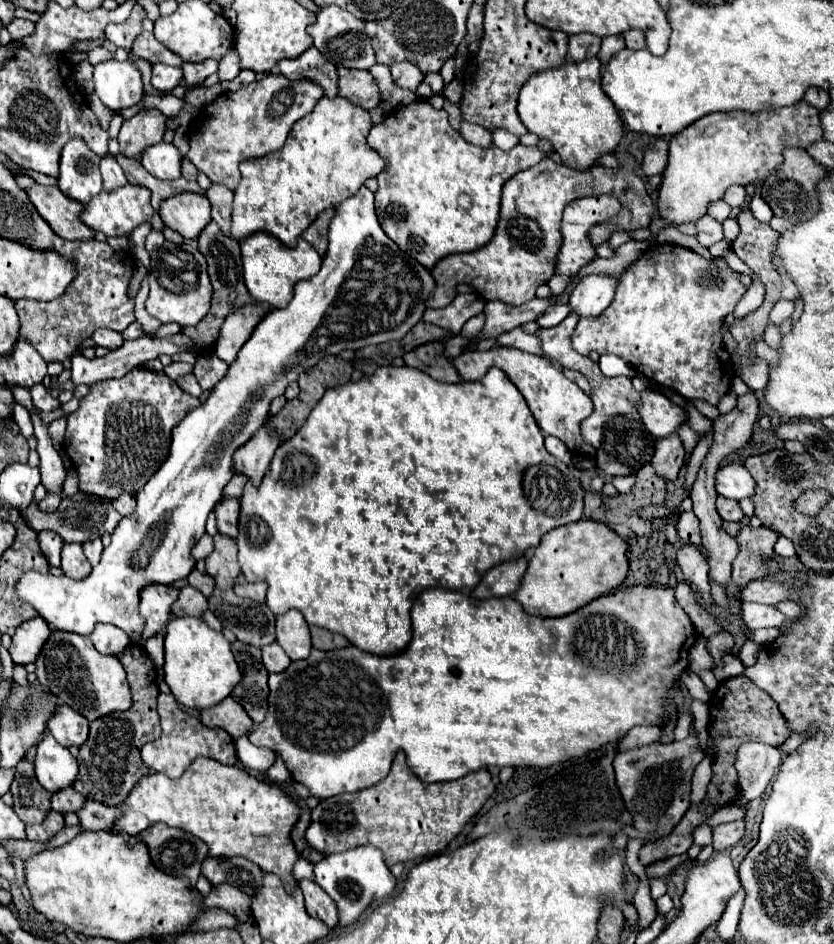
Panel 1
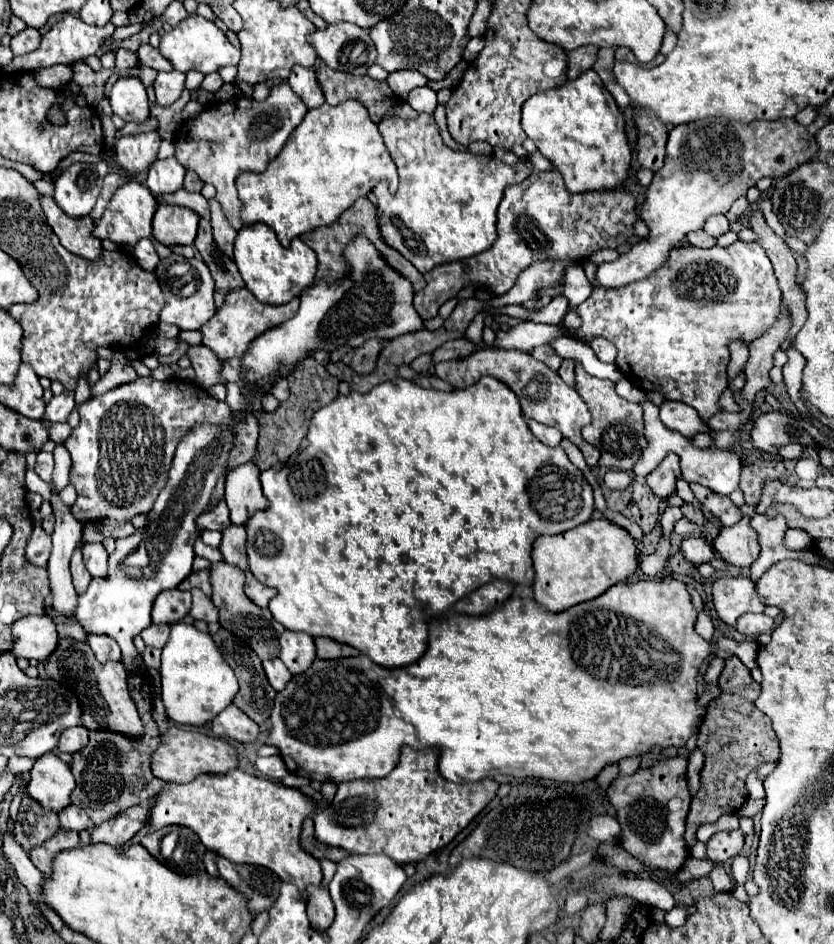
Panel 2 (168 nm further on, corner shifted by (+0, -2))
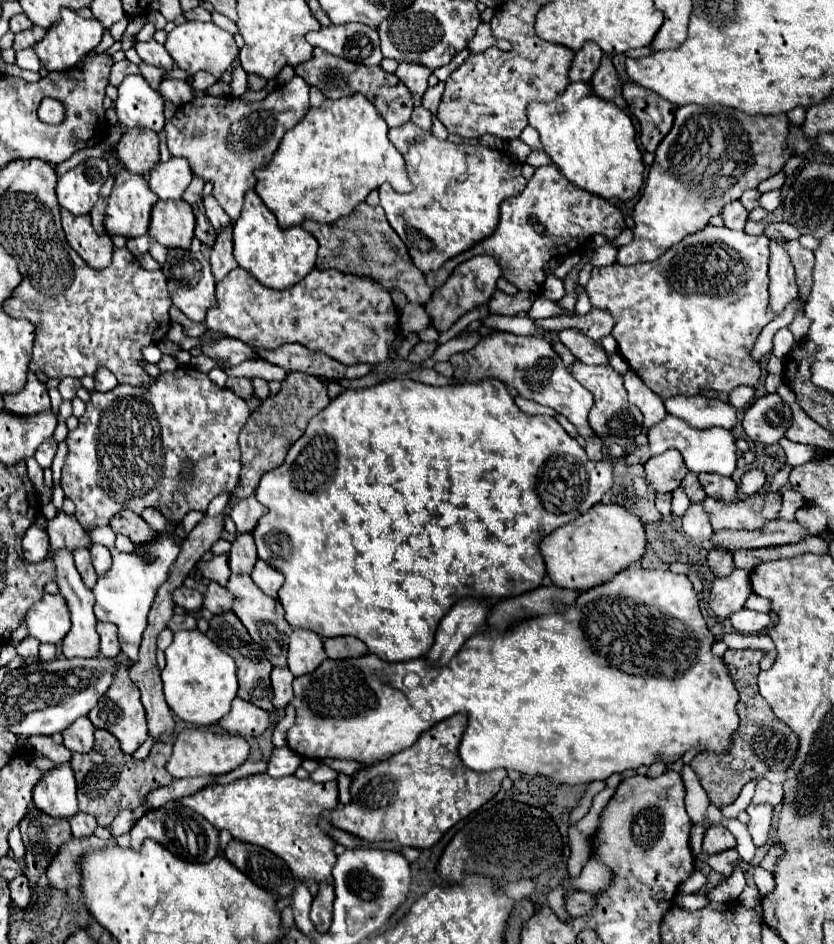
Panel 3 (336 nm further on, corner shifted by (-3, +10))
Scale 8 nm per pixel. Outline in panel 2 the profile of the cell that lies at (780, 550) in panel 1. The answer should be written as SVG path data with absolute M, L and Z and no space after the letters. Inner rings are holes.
M786 530L786 538L784 544L790 550L806 550L812 546L812 536L806 530Z

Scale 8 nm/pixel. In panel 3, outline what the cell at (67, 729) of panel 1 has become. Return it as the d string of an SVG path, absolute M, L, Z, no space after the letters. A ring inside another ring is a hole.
M77 718L67 730L63 730L63 744L71 752L87 752L93 746L93 732L95 726L89 718Z

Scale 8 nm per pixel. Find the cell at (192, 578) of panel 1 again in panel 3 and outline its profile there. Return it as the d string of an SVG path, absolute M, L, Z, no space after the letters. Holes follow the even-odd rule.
M221 554L221 556L213 556L209 562L199 560L195 564L195 570L199 570L203 578L213 580L213 582L225 586L227 584L227 578L231 576L231 570L229 570L229 564L227 562L229 562L229 556L227 554Z

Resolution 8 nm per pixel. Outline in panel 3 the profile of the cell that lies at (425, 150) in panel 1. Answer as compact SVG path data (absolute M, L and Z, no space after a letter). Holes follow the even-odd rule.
M405 122L399 128L389 128L389 140L403 154L407 162L409 178L419 178L419 186L407 194L399 194L391 188L391 184L383 184L379 188L381 206L387 214L389 224L405 242L409 256L421 272L437 270L443 262L491 236L499 224L499 204L511 194L519 192L525 186L525 178L521 176L521 164L511 160L509 154L501 150L491 150L487 146L471 146L471 144L451 144L447 140L437 140L429 130L421 130L415 122Z

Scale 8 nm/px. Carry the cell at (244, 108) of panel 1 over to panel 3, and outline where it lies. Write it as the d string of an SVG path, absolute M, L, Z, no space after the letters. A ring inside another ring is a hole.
M295 76L291 82L275 88L261 102L245 102L235 96L223 96L223 98L201 96L201 98L195 98L191 102L179 106L175 116L165 124L167 146L173 156L185 156L189 160L193 174L213 182L213 196L217 198L219 206L227 212L227 216L231 220L237 220L241 206L243 206L245 192L251 190L257 182L253 176L253 170L267 166L267 162L275 154L283 134L287 130L291 130L303 118L303 112L307 112L307 110L309 110L309 84L299 76Z

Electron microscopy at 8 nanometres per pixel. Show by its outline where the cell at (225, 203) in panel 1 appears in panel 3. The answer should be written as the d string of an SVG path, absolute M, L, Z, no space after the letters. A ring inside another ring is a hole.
M223 226L223 230L219 230L215 246L211 250L211 268L217 282L223 280L233 268L237 268L233 256L233 226Z

